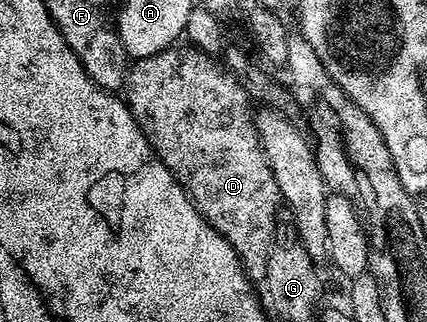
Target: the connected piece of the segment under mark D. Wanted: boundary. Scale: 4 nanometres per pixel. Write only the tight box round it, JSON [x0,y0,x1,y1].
[126,47,282,283]

